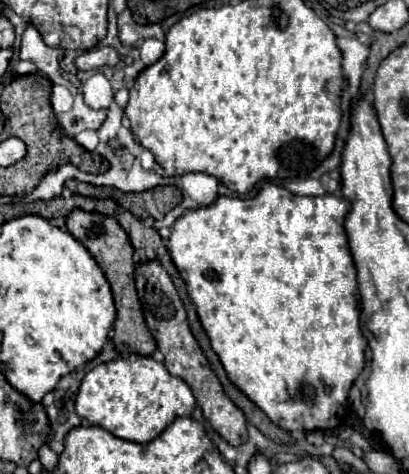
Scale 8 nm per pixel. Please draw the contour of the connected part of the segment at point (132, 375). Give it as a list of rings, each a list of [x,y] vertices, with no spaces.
[[[134,356],[130,360],[120,358],[92,368],[82,378],[76,396],[76,414],[80,418],[130,442],[154,440],[172,420],[192,416],[194,408],[196,400],[188,384],[172,376],[166,366],[152,356]]]

